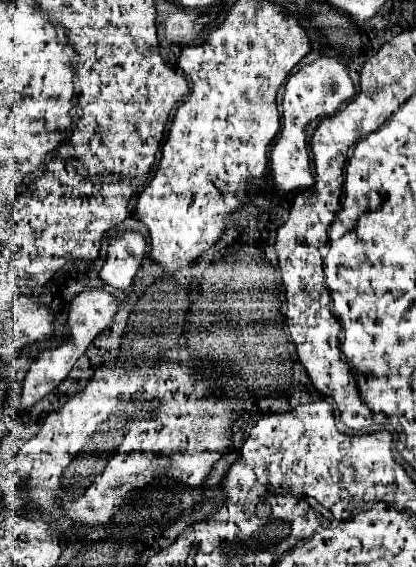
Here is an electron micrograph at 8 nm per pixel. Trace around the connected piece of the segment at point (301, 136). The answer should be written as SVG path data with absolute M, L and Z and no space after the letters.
M317 58L311 64L303 66L299 72L291 74L285 84L285 94L282 102L282 128L279 140L275 142L271 156L273 156L273 172L271 180L277 190L295 190L305 184L311 188L315 184L311 174L311 160L309 160L309 126L315 120L323 120L333 116L345 100L355 96L353 80L349 78L347 66L337 58Z

